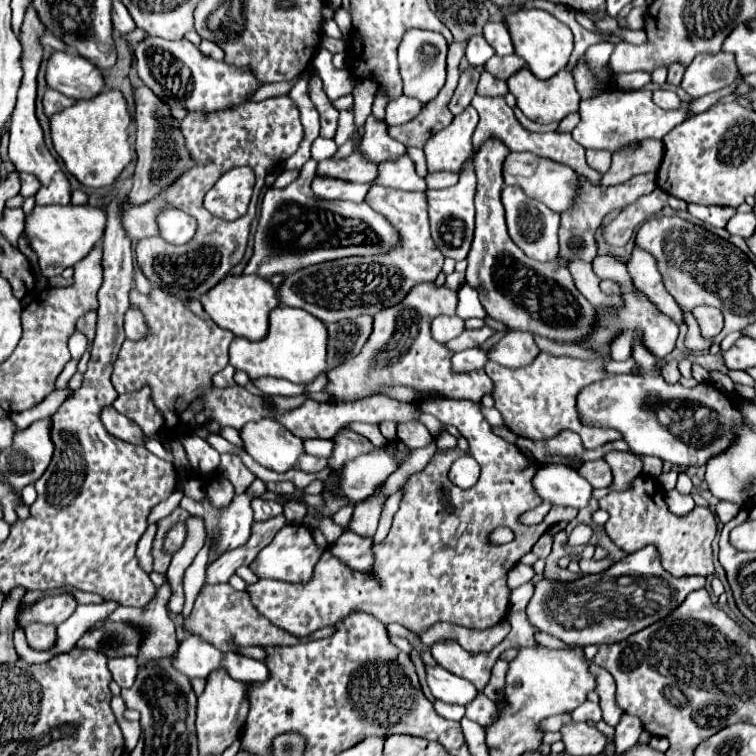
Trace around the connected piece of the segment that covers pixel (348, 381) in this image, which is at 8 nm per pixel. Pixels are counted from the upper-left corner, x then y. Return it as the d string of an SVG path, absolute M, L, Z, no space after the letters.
M414 285L408 297L400 301L400 305L388 307L374 315L374 327L368 343L356 357L328 371L328 385L324 391L332 397L332 401L356 401L360 397L378 395L382 385L404 385L418 393L438 393L444 399L468 399L480 403L484 395L492 393L492 379L484 369L456 373L452 369L454 353L444 343L434 341L430 335L432 319L442 313L456 315L456 305L458 293L446 285Z

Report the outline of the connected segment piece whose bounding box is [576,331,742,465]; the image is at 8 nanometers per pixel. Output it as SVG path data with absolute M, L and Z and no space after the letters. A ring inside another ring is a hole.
M640 331L634 337L632 357L638 363L636 373L612 375L580 389L576 409L584 425L616 429L632 453L656 455L674 465L706 465L708 457L732 445L732 425L734 421L742 421L742 415L712 383L702 383L694 389L686 389L680 383L666 383L660 371L664 361L648 351ZM662 419L678 425L678 435L672 433Z

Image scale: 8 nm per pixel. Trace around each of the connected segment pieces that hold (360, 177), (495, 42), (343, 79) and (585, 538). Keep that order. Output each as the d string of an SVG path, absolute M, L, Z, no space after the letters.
M356 147L348 157L344 159L334 159L328 157L318 163L318 175L332 175L338 179L346 181L358 181L358 183L372 183L378 177L378 167L376 163L368 161L362 153L360 147Z
M504 21L486 23L484 37L496 49L496 55L512 55L514 53L514 45L512 45L512 39L510 39L510 33L508 33L508 27Z
M324 47L318 49L312 65L318 71L318 77L322 79L324 93L328 95L328 99L338 99L342 95L348 95L354 89L356 79L352 77L352 73L348 69L344 69L344 71L334 69L332 53L326 51Z
M579 523L568 537L570 546L586 545L593 535L593 529L585 523Z

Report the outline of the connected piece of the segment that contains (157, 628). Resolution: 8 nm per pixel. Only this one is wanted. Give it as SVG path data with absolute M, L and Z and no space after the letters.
M162 585L156 593L156 599L144 609L118 607L106 621L124 621L136 625L144 633L144 641L140 641L140 653L136 655L138 665L146 665L154 659L172 657L178 649L174 623L168 617L166 603L170 599L170 585Z

